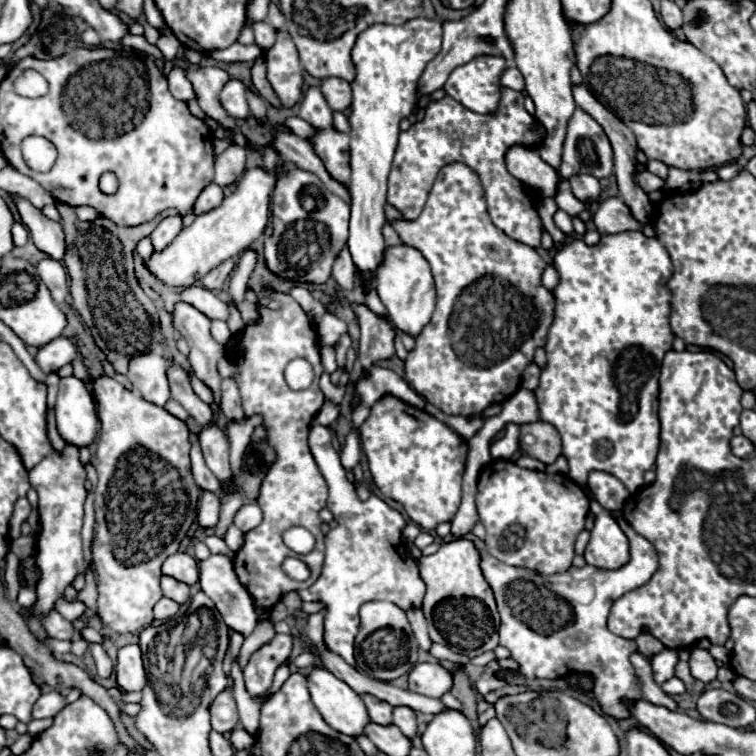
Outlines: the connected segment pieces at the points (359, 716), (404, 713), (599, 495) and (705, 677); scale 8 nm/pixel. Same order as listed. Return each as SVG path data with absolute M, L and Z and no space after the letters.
M313 667L307 675L309 693L323 719L337 731L357 737L369 723L361 697L325 667Z
M401 705L393 709L393 723L401 729L401 733L405 737L413 737L417 733L417 719L415 719L415 711Z
M593 471L589 473L589 489L593 497L605 507L605 509L623 509L623 503L629 497L627 487L617 481L617 477L603 473L603 471Z
M693 647L691 649L691 659L689 659L689 667L693 677L697 677L703 683L711 683L717 677L717 663L715 659L709 655L707 649L701 647Z

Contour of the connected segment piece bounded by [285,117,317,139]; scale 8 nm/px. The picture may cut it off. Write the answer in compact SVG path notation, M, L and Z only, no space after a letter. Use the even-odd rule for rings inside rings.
M289 117L285 121L285 125L289 125L289 129L293 129L293 133L297 133L299 137L305 137L305 139L309 139L311 135L317 133L317 129L313 125L309 125L307 121L303 121L301 117Z

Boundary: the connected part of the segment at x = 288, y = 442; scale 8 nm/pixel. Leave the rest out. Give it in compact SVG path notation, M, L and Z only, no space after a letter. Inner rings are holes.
M267 285L261 287L259 295L267 299L277 299L281 307L273 311L265 305L259 305L259 319L251 325L245 325L245 329L233 337L235 349L229 349L229 357L235 367L233 379L241 389L245 417L247 419L253 415L263 417L263 427L267 429L267 443L275 449L277 459L269 467L261 485L261 493L257 497L257 505L263 511L263 521L261 525L257 525L245 535L245 545L235 555L233 565L239 581L247 587L251 597L259 601L265 607L265 611L269 611L281 599L283 593L289 593L295 589L307 589L309 585L313 585L321 575L321 567L325 559L319 511L327 503L327 483L307 445L311 423L319 413L321 405L325 403L325 395L319 389L319 379L325 369L319 353L317 325L313 319L309 319L303 307L291 295L273 291ZM297 357L307 359L315 371L315 381L311 383L309 389L303 389L303 391L289 389L283 377L285 365ZM293 525L303 525L305 529L311 529L311 533L315 535L317 545L311 553L295 555L291 553L291 549L285 547L281 535L285 529ZM291 555L303 559L311 567L311 577L307 581L303 583L293 581L285 577L285 573L281 571L283 559Z

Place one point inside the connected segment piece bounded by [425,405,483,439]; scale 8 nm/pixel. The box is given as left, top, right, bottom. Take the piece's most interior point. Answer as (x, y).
(466, 428)

